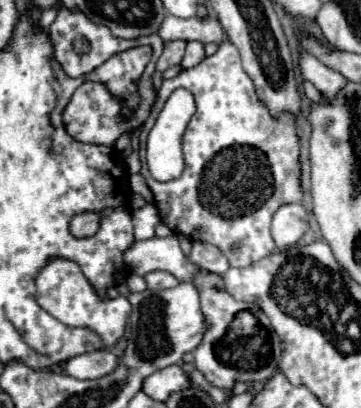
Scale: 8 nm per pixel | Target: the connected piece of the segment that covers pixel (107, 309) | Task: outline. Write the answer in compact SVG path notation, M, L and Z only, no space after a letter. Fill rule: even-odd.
M52 259L36 277L36 287L38 287L38 305L42 309L46 309L50 315L54 315L58 321L62 321L64 325L70 327L84 327L94 331L100 341L102 347L112 347L116 345L126 331L126 321L130 315L130 303L126 297L104 297L100 299L88 279L84 277L84 273L78 269L76 263L68 261L68 259Z

